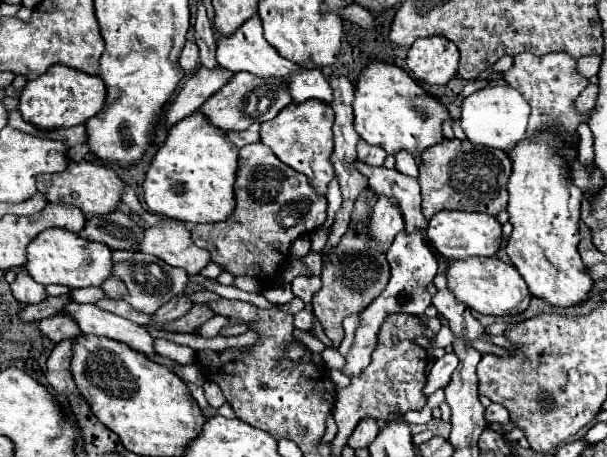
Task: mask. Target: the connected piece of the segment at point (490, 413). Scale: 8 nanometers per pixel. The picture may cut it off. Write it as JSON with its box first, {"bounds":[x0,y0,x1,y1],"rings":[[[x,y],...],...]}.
{"bounds":[484,403,510,425],"rings":[[[492,403],[490,407],[486,407],[484,417],[488,423],[500,423],[500,425],[506,425],[510,421],[510,413],[506,413],[506,407],[498,403]]]}

